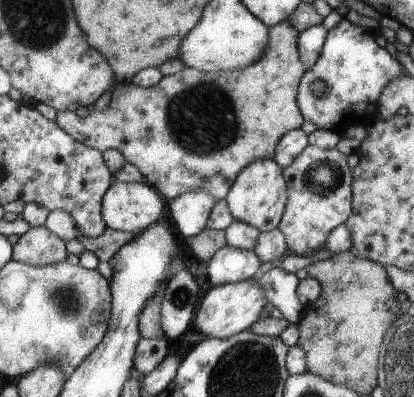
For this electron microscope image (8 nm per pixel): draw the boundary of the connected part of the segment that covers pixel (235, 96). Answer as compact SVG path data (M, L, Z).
M286 19L282 23L268 27L268 33L267 51L264 52L264 56L262 56L258 62L250 64L248 68L204 72L200 69L184 67L184 70L180 70L180 72L176 72L176 74L164 75L158 84L150 88L140 87L131 81L116 83L115 86L112 87L112 96L107 109L94 109L93 112L88 113L86 117L78 116L75 111L58 111L55 122L60 125L60 128L64 129L64 132L68 132L70 136L75 137L77 141L88 145L90 148L99 149L99 151L103 153L103 159L106 161L113 175L126 164L126 161L135 164L144 175L146 183L150 186L154 186L154 188L158 190L164 198L168 198L168 200L174 200L178 198L178 196L182 196L182 194L186 194L188 190L206 190L206 194L212 196L214 200L219 201L225 199L228 191L234 186L235 180L238 178L240 172L243 171L243 168L246 168L248 164L254 162L254 160L272 160L280 139L292 129L301 128L302 124L304 124L303 112L300 112L298 101L299 84L300 80L303 80L305 72L302 57L299 55L300 32L292 28L292 24Z

